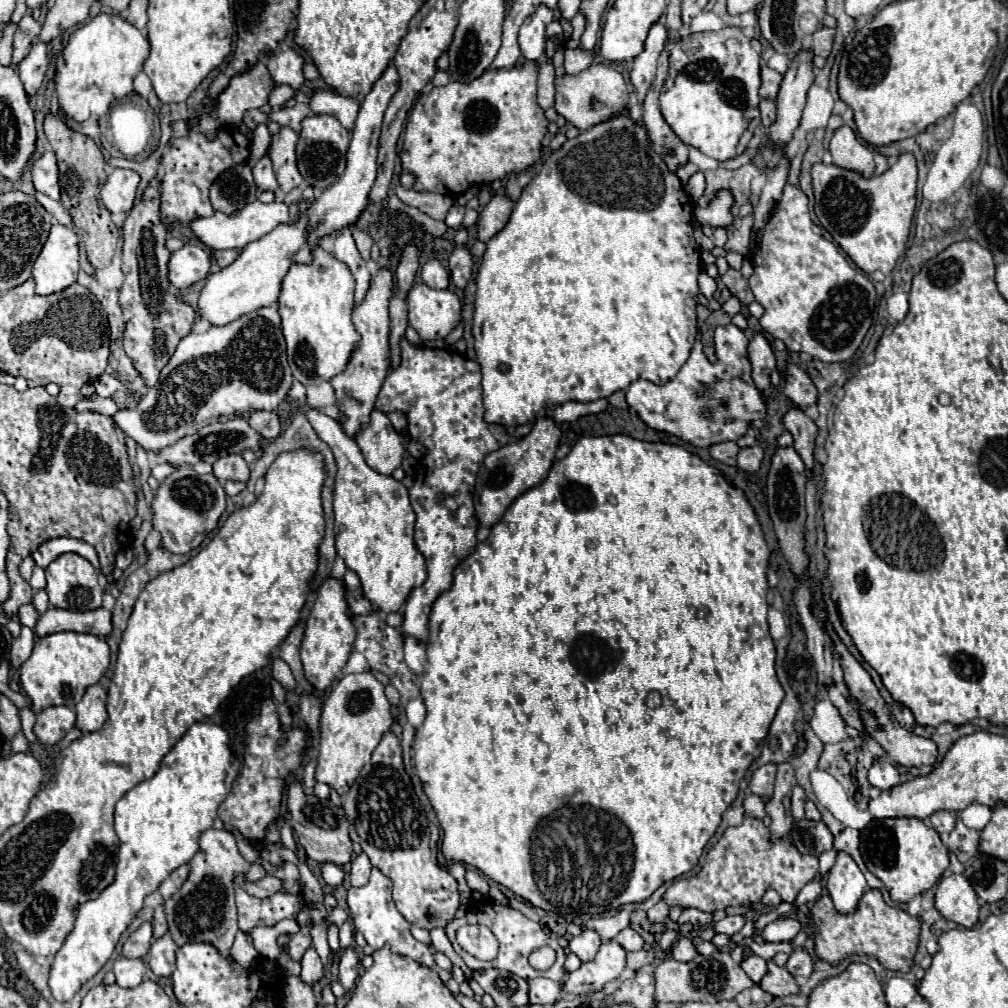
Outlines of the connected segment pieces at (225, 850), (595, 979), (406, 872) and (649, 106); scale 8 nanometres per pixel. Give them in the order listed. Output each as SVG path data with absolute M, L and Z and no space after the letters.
M208 829L200 835L200 851L190 861L190 875L186 883L164 903L168 931L176 945L212 941L212 945L216 945L220 953L230 953L234 935L238 931L232 877L238 873L246 873L248 867L250 863L244 861L238 853L234 835L230 831Z
M606 941L600 945L596 959L582 963L576 971L568 975L562 989L566 993L590 993L600 991L606 983L616 981L626 969L626 951L616 941Z
M392 731L382 735L382 741L372 753L370 765L360 771L350 791L342 797L342 805L350 821L350 839L360 843L372 865L392 879L392 899L396 909L412 925L424 929L446 927L458 911L460 891L456 879L432 861L426 813L404 771L402 747Z
M668 49L658 59L656 79L644 97L642 119L644 119L644 127L648 131L648 139L650 139L652 149L664 159L670 173L676 173L682 165L688 163L688 145L678 139L678 135L670 129L670 125L664 121L664 117L660 113L658 95L660 95L660 89L666 81L666 73L668 73Z

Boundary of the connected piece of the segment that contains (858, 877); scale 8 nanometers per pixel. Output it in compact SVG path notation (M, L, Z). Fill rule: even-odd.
M844 851L838 853L836 863L828 873L826 889L834 901L834 907L840 913L856 911L858 901L866 891L866 879L864 879L862 871L858 869L856 861L848 853L844 853Z

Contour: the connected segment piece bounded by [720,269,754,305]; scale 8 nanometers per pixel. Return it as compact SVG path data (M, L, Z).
M728 269L728 273L722 275L720 279L722 279L722 283L726 285L726 289L728 289L734 297L740 299L740 303L750 305L750 303L754 301L752 291L750 291L750 287L748 287L748 279L744 279L740 271L736 271L736 269Z

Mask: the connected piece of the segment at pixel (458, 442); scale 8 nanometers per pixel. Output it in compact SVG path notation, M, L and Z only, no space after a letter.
M402 341L402 363L386 377L376 409L384 413L402 411L408 417L408 433L420 441L428 453L420 461L416 481L410 489L412 509L416 513L416 549L426 559L428 579L422 587L412 589L404 605L402 637L428 641L428 617L432 603L452 585L454 567L476 547L478 521L474 519L472 491L476 473L484 457L510 441L502 425L484 423L480 365L456 353L454 349L428 349Z

